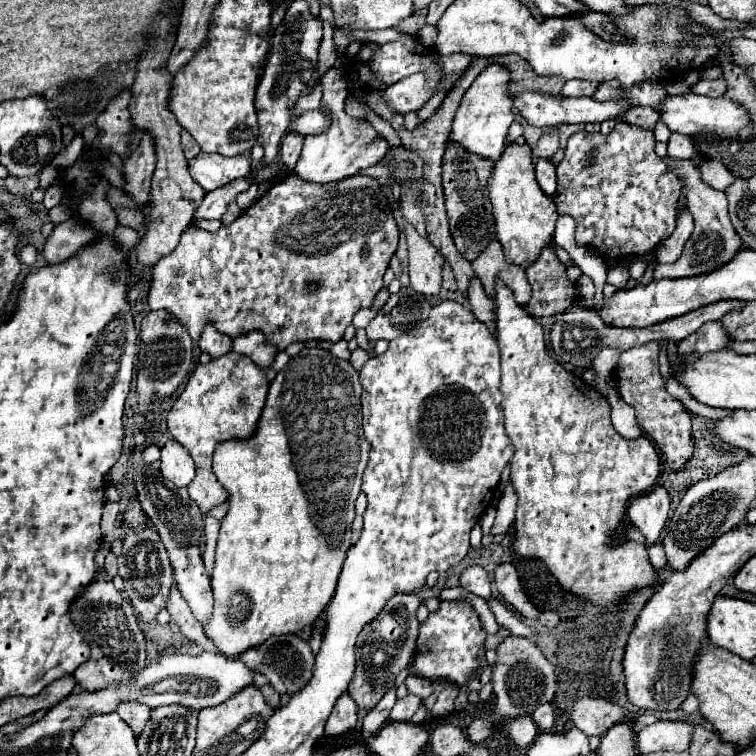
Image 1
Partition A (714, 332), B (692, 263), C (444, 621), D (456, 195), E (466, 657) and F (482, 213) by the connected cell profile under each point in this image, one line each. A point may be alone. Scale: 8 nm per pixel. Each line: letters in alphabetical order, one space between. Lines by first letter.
A
B
C E
D F

